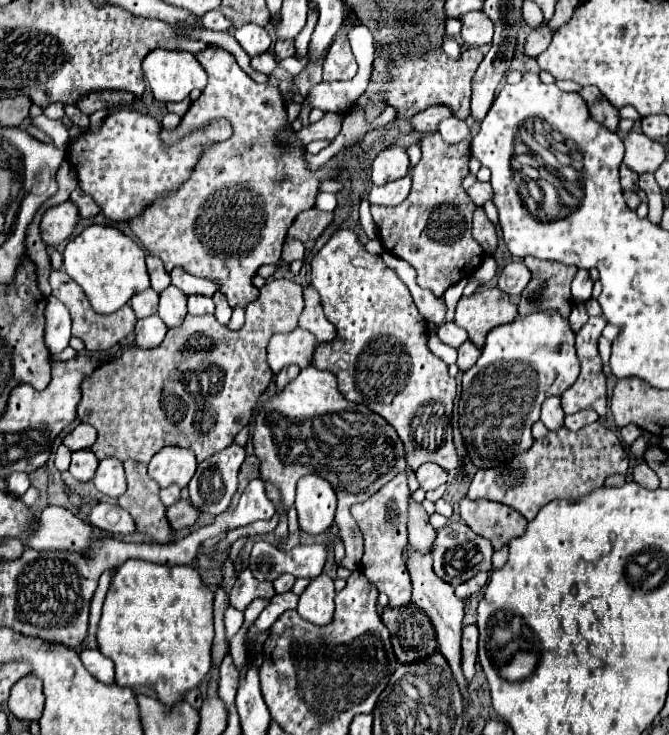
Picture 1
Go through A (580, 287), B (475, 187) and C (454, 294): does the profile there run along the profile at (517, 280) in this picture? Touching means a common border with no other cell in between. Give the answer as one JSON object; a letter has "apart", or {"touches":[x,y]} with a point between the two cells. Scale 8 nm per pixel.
{"A":"apart","B":"apart","C":"apart"}

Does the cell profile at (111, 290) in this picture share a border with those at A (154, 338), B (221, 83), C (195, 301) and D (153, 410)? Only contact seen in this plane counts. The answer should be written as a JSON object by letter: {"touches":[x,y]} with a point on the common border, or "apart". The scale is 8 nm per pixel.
{"A":"apart","B":{"touches":[141,245]},"C":"apart","D":"apart"}

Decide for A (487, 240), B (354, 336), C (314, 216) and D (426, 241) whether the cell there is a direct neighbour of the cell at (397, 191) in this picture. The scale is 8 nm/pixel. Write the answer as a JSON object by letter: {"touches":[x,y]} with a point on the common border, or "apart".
{"A":"apart","B":"apart","C":"apart","D":{"touches":[399,202]}}

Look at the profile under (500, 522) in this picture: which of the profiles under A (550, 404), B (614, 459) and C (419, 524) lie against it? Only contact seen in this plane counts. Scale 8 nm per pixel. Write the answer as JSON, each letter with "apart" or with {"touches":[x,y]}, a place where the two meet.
{"A":"apart","B":{"touches":[501,503]},"C":"apart"}

